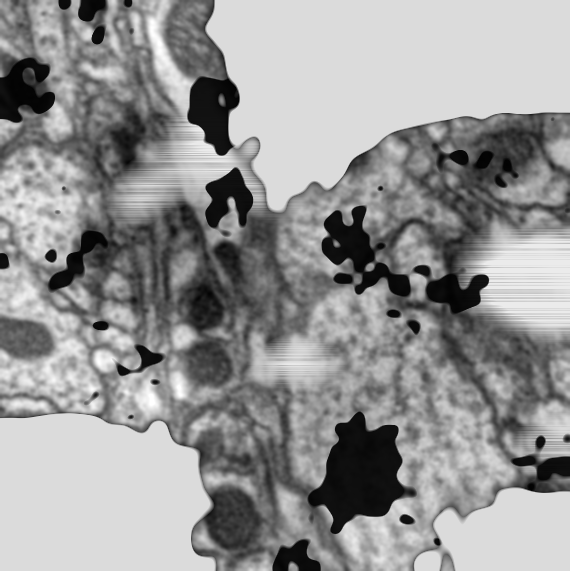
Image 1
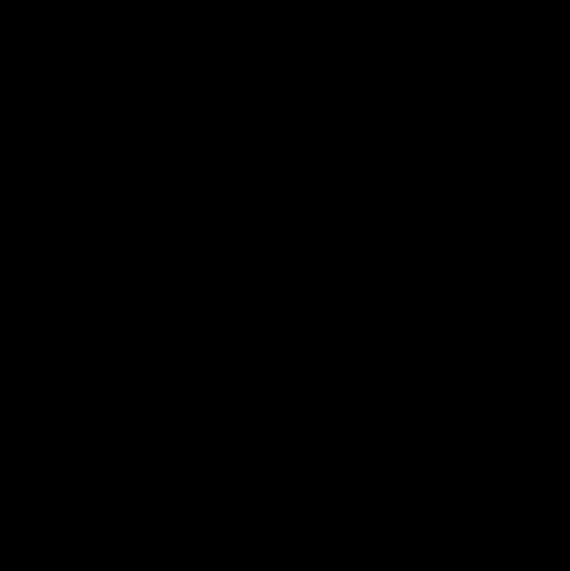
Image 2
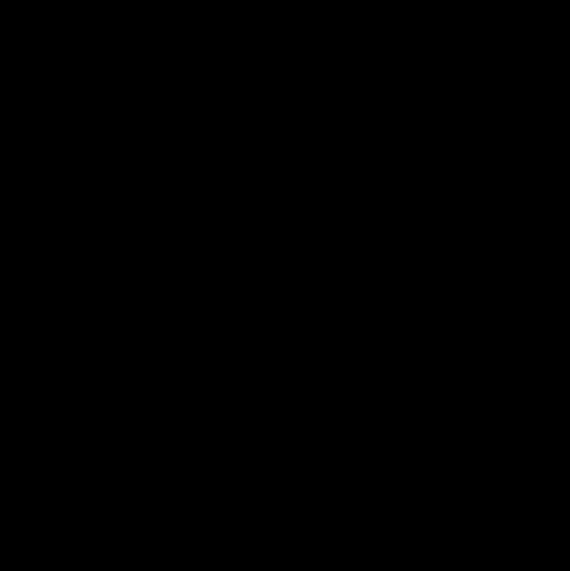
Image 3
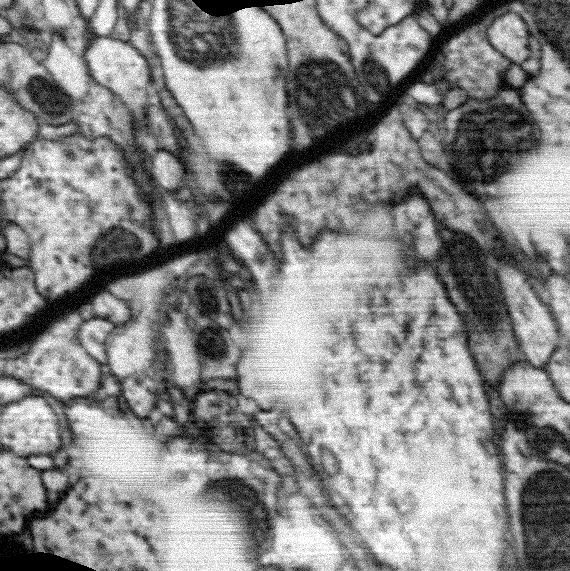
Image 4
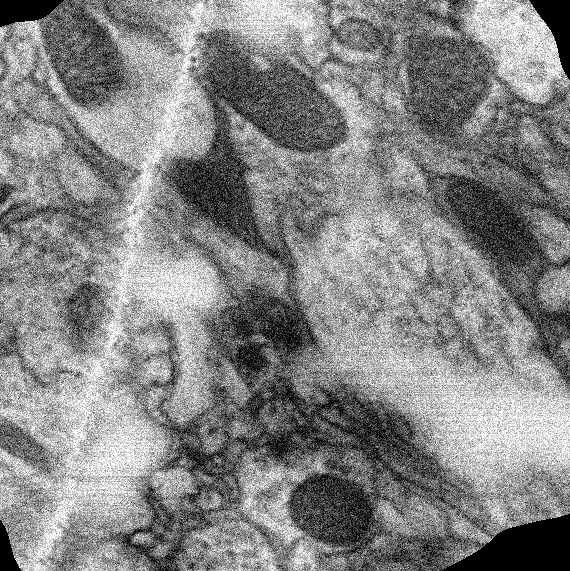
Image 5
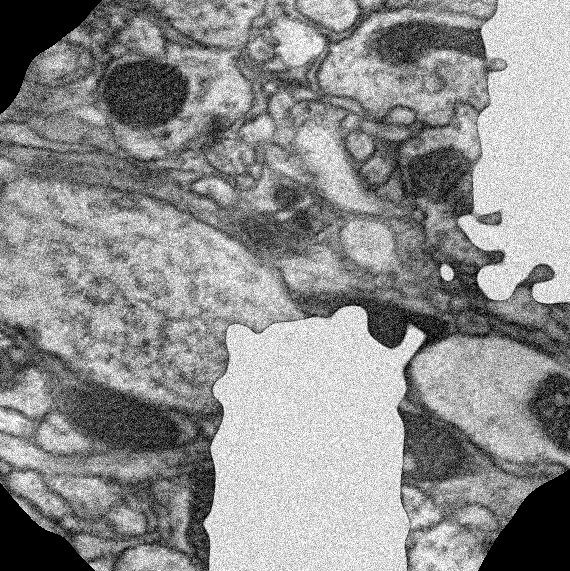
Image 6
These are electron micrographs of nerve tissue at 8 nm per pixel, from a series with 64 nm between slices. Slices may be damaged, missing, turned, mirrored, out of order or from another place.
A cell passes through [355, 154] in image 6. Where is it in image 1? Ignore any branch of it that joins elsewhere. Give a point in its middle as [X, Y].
[107, 336]

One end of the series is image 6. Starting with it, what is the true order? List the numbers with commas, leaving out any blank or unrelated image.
6, 5, 4, 1

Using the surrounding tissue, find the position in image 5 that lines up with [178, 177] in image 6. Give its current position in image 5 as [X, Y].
[339, 419]

